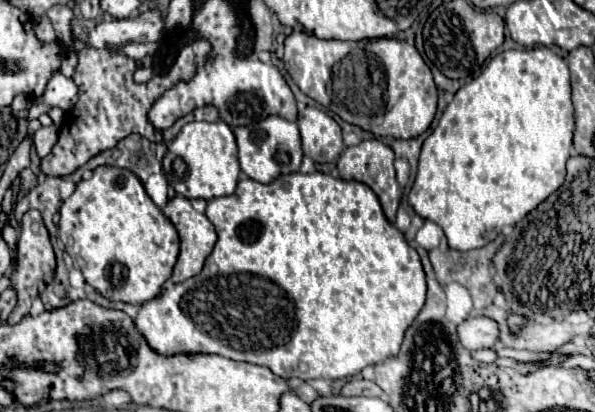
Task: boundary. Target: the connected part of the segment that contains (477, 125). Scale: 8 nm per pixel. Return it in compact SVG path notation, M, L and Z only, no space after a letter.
M545 46L505 50L489 60L481 76L459 88L437 128L425 140L409 204L421 218L433 220L443 228L453 250L483 248L501 234L503 226L523 220L565 182L565 162L571 156L573 132L575 108L567 62Z

